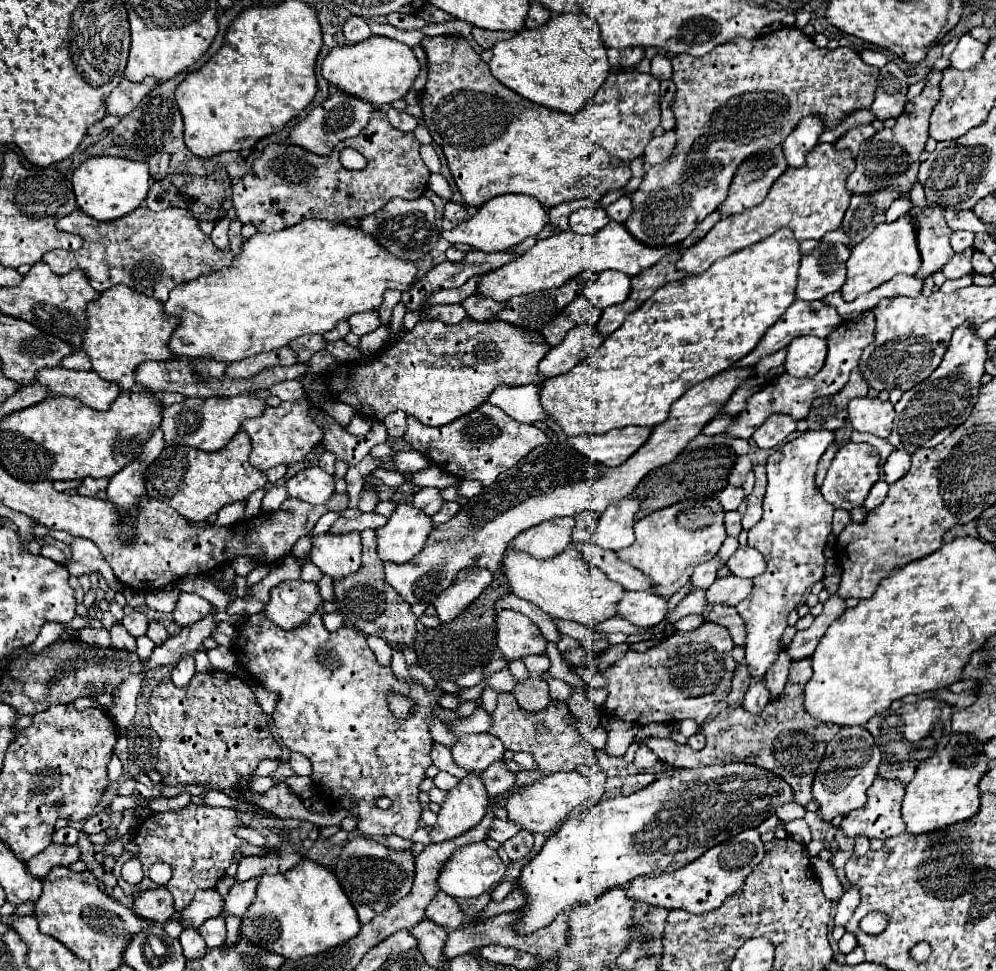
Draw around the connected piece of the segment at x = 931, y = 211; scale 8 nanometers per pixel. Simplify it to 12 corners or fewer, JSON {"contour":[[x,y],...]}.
{"contour":[[912,204],[922,266],[916,276],[938,272],[954,256],[952,230],[942,206]]}

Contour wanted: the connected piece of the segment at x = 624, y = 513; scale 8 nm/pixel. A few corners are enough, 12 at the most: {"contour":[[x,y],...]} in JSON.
{"contour":[[626,498],[610,506],[592,540],[618,552],[634,542],[640,502]]}

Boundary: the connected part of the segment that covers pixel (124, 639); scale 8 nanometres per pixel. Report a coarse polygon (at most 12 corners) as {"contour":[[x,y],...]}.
{"contour":[[120,622],[110,628],[112,646],[136,652],[136,638]]}

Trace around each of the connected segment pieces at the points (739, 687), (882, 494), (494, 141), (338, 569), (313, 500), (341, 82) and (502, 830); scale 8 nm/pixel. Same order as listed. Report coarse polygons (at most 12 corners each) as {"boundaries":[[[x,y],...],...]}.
{"boundaries":[[[734,648],[730,706],[742,703],[751,683],[744,648]],[[878,480],[868,494],[864,508],[880,506],[886,498],[888,486]],[[424,38],[422,120],[466,206],[628,184],[660,82],[610,74],[566,114]],[[360,534],[312,538],[310,560],[332,580],[360,570]],[[304,468],[286,480],[286,490],[308,504],[324,504],[334,476]],[[384,36],[334,48],[330,86],[374,108],[400,100],[420,64]],[[492,820],[488,838],[504,844],[516,836],[514,828],[508,820]]]}

